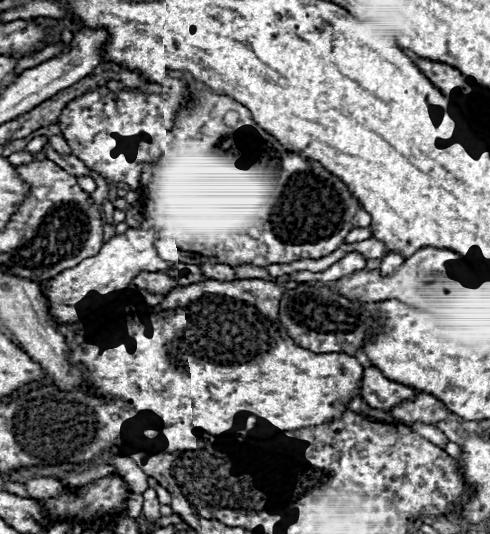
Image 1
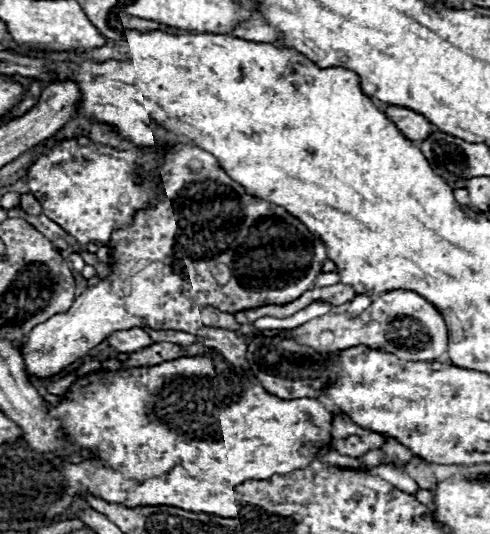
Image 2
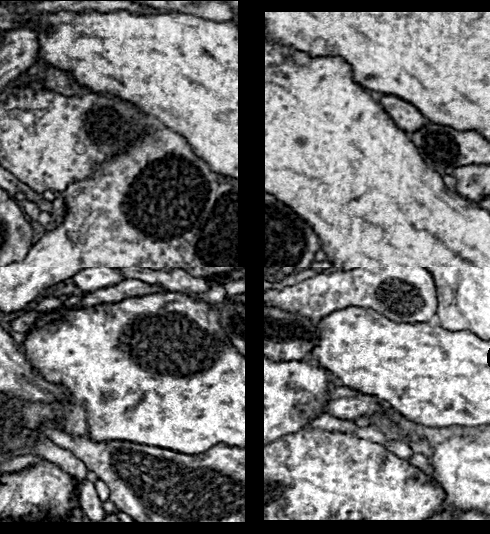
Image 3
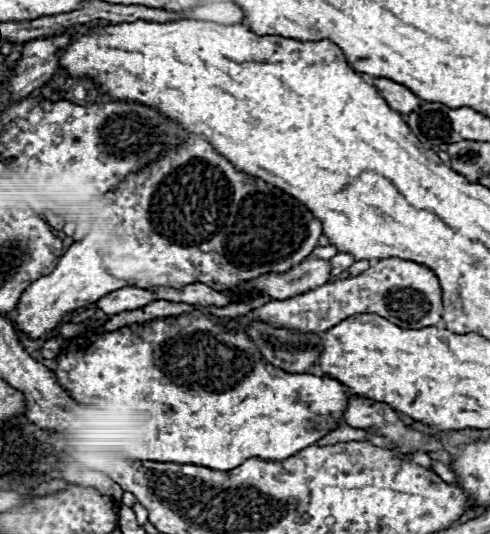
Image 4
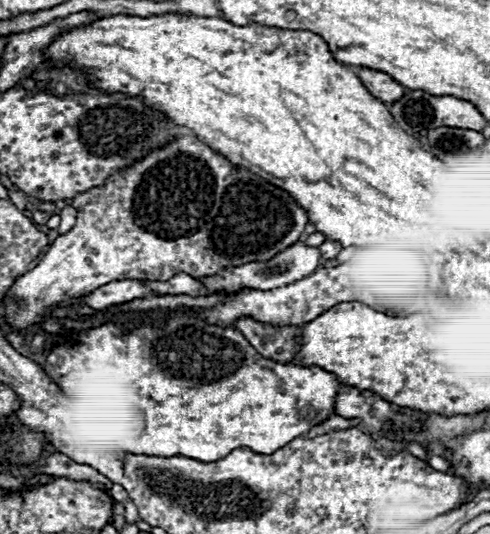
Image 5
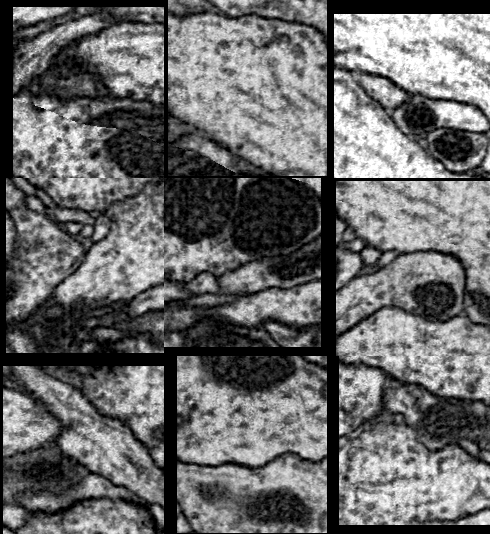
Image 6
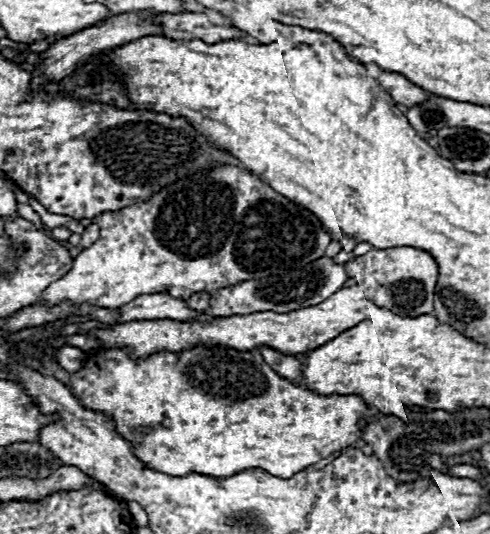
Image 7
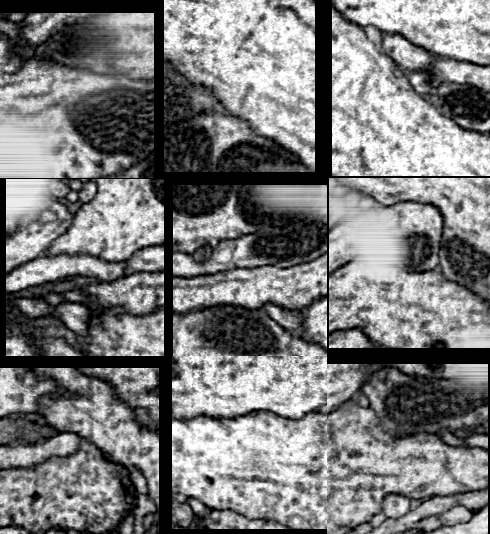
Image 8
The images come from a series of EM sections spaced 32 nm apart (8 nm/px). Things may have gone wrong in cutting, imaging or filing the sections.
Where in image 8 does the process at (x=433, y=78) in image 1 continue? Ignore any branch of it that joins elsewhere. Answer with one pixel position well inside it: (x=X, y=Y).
(x=408, y=56)

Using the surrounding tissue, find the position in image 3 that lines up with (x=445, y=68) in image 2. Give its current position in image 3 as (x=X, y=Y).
(x=435, y=56)

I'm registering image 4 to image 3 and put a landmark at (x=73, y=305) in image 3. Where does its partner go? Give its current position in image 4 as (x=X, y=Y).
(x=99, y=328)

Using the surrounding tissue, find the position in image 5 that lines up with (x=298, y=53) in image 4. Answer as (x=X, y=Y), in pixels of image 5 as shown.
(x=279, y=43)

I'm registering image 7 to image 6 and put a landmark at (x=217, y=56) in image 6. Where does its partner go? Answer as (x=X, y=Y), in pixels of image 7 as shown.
(x=245, y=82)

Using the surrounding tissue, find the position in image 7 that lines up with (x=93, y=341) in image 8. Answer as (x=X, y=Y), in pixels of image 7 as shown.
(x=90, y=386)

